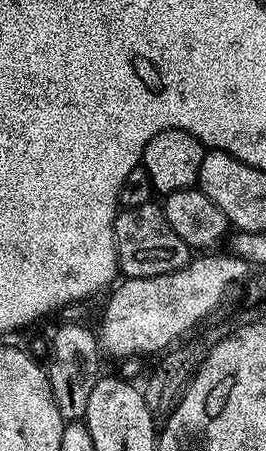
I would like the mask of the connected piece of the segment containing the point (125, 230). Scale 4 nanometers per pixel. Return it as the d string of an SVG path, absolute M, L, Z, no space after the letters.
M156 203L133 209L123 208L117 212L114 239L116 240L116 258L120 264L119 272L125 278L166 275L170 271L178 271L190 260L188 245L182 239L178 239L174 227L166 223L163 208Z

